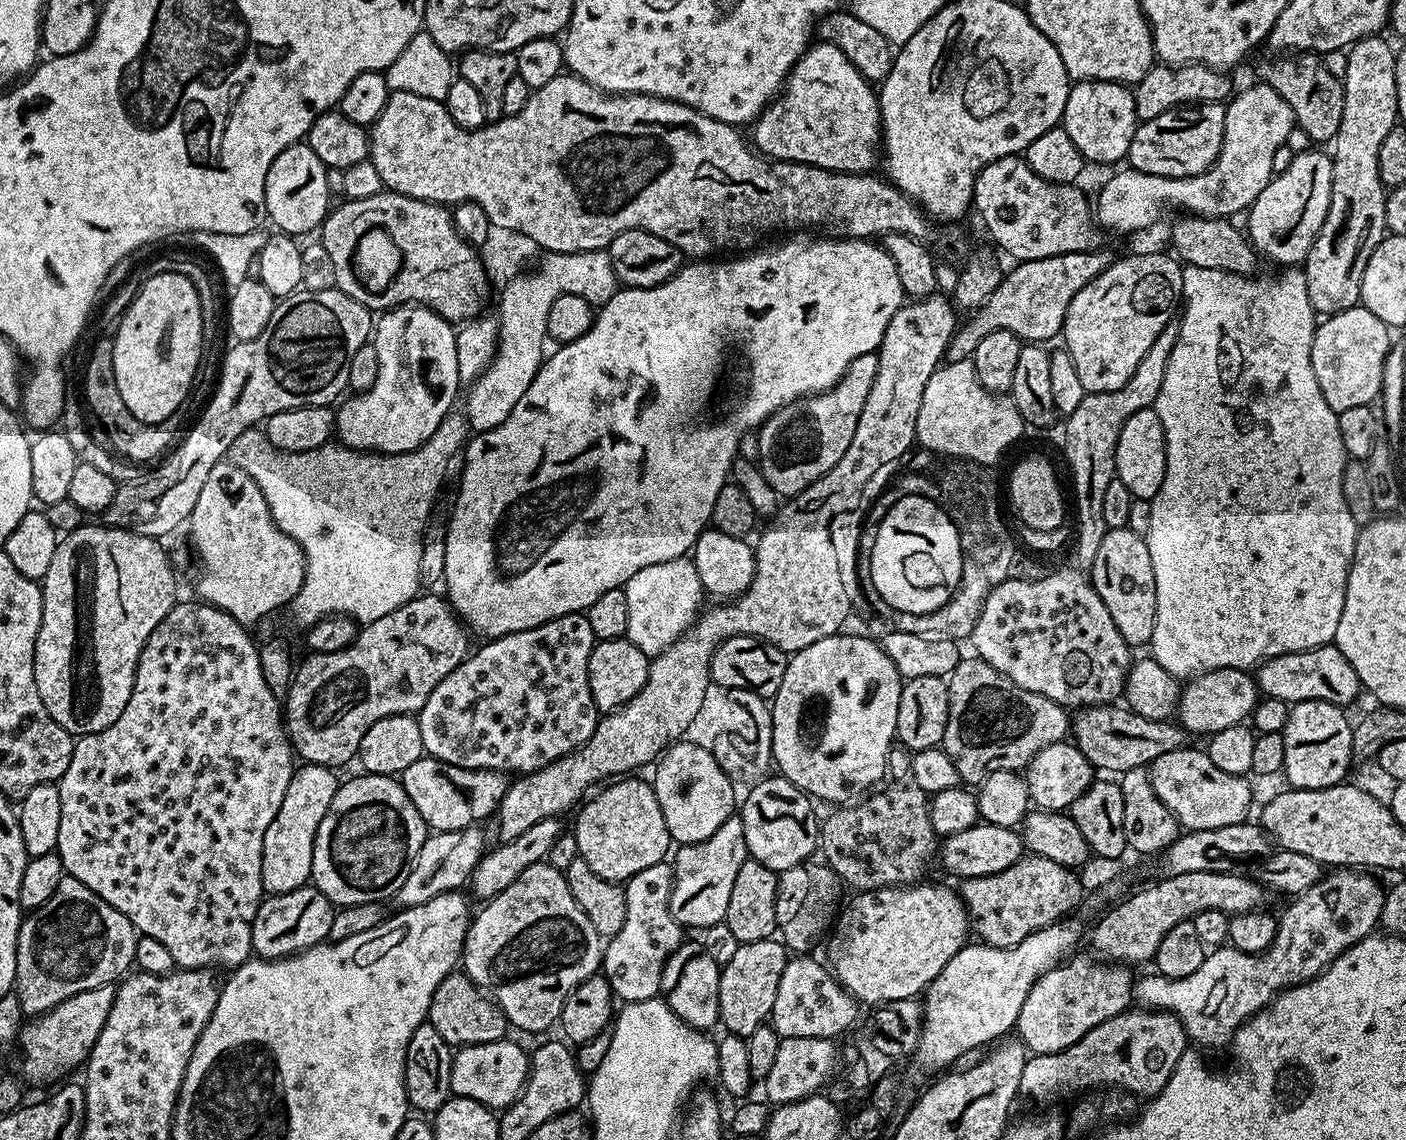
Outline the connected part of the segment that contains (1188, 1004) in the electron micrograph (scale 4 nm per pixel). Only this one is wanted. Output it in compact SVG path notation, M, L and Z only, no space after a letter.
M1340 866L1335 870L1329 871L1320 877L1320 880L1314 882L1309 889L1306 889L1300 895L1297 895L1292 905L1285 910L1284 913L1279 913L1278 923L1276 926L1276 937L1274 942L1269 948L1264 952L1243 952L1237 948L1231 946L1220 946L1215 950L1209 951L1205 955L1202 966L1198 966L1198 970L1194 970L1194 974L1190 974L1186 978L1181 980L1171 980L1165 976L1159 974L1151 974L1145 980L1137 979L1134 984L1134 1000L1137 1005L1143 1006L1149 1010L1159 1010L1162 1012L1171 1012L1173 1016L1179 1017L1179 1019L1184 1023L1184 1031L1188 1033L1189 1037L1193 1041L1196 1040L1200 1044L1225 1044L1229 1043L1230 1037L1235 1033L1236 1029L1241 1028L1246 1021L1248 1021L1251 1016L1255 1016L1256 1013L1267 1008L1285 988L1291 988L1293 984L1302 984L1305 980L1312 980L1315 976L1320 975L1329 964L1336 961L1337 956L1341 956L1344 951L1348 948L1352 948L1356 945L1359 940L1365 940L1367 936L1373 935L1377 931L1378 925L1380 924L1380 915L1382 914L1382 906L1384 905L1384 900L1386 897L1385 889L1380 889L1380 884L1375 880L1375 875L1369 874L1364 870L1357 870L1349 866Z

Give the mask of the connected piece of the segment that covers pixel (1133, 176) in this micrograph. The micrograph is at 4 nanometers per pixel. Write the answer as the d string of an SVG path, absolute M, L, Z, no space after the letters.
M1257 82L1253 88L1248 88L1245 92L1237 91L1235 95L1227 101L1224 110L1224 145L1220 151L1219 158L1216 159L1215 164L1204 172L1201 176L1187 176L1186 178L1166 178L1165 176L1155 176L1154 174L1146 174L1145 172L1138 172L1135 168L1128 166L1125 167L1125 172L1120 172L1117 176L1112 176L1104 185L1100 188L1100 193L1097 194L1096 200L1094 196L1094 214L1098 219L1099 225L1104 229L1114 228L1122 232L1136 232L1139 228L1148 228L1156 219L1159 218L1160 214L1163 212L1164 208L1184 208L1185 213L1195 214L1197 216L1218 216L1221 218L1232 218L1235 217L1235 212L1243 213L1245 210L1252 207L1254 201L1258 198L1258 194L1262 194L1262 190L1265 186L1270 183L1274 175L1274 169L1276 168L1276 158L1282 152L1284 148L1283 144L1287 142L1292 136L1292 128L1294 132L1294 125L1297 123L1296 114L1294 110L1290 108L1288 103L1281 97L1277 92L1275 92L1272 87L1263 82Z

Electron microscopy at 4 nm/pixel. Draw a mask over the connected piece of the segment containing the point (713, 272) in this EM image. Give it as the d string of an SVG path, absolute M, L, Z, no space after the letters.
M843 238L844 240L816 240L813 244L808 244L805 248L800 248L788 261L784 264L784 269L777 274L772 280L772 256L768 252L760 252L761 250L752 250L747 254L740 254L737 260L724 260L728 258L696 258L691 262L685 263L680 267L672 279L667 280L665 284L659 284L653 288L625 288L621 287L615 292L605 304L599 305L598 311L595 313L590 330L586 330L586 334L582 334L582 338L578 338L569 344L559 345L555 350L556 353L552 357L545 359L541 363L538 374L534 378L534 382L530 382L530 390L526 390L526 394L522 394L522 402L518 402L518 406L514 406L514 410L506 418L506 422L502 422L497 428L491 428L488 432L481 432L473 435L467 441L466 447L463 449L464 456L464 473L460 476L460 493L456 496L456 505L452 508L452 517L448 520L448 532L444 536L444 549L446 550L446 596L454 605L455 611L469 625L473 624L480 632L489 632L489 637L509 636L511 632L528 632L531 628L536 628L540 624L545 624L548 620L553 620L556 616L565 616L571 612L584 612L594 602L598 602L598 598L602 598L602 594L606 594L606 590L624 586L632 575L637 574L643 567L654 566L655 563L670 562L672 559L687 557L692 548L692 543L700 536L700 531L707 525L712 518L712 511L716 505L718 494L722 491L725 484L729 483L730 473L732 471L733 460L737 458L738 451L736 447L740 444L744 432L759 429L760 425L768 419L772 413L777 412L779 408L785 404L792 403L793 400L799 400L805 396L810 396L818 392L826 392L829 388L835 388L839 384L840 379L844 376L844 371L849 368L853 360L858 359L862 354L870 354L876 352L880 347L882 338L886 334L886 326L890 326L890 318L894 318L894 314L899 308L904 307L906 303L906 295L903 290L902 282L896 273L895 266L892 264L890 254L881 247L879 243L869 242L864 238Z

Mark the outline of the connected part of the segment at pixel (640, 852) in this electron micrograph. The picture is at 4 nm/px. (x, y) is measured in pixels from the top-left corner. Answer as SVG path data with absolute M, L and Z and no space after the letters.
M628 774L623 778L613 779L603 785L605 788L593 800L585 799L579 805L580 813L576 816L576 829L574 829L579 855L592 867L594 874L607 880L628 882L639 877L636 876L639 872L640 875L647 873L650 866L661 863L667 857L665 855L670 848L671 827L662 814L655 787L649 781L647 784L646 781L639 780L638 776Z

